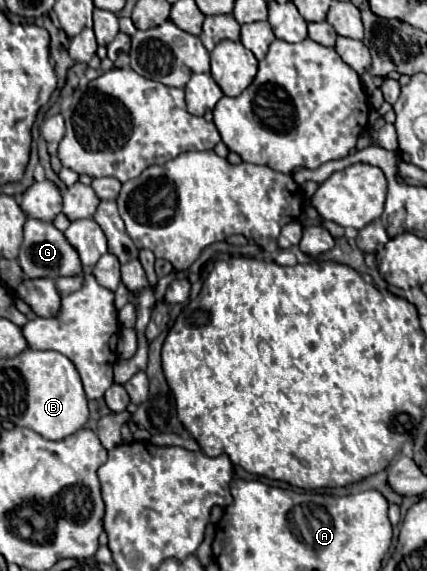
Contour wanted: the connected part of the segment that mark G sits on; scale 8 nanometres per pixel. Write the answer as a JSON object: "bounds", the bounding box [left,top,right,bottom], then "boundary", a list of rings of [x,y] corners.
{"bounds":[18,219,80,279],"boundary":[[[28,219],[24,225],[24,243],[18,255],[18,263],[26,277],[36,279],[36,277],[50,277],[58,279],[64,275],[76,275],[80,273],[80,259],[78,253],[72,249],[72,245],[66,241],[66,237],[52,225],[40,219]]]}

